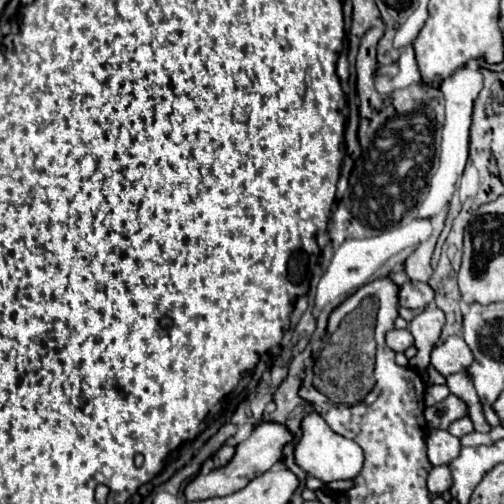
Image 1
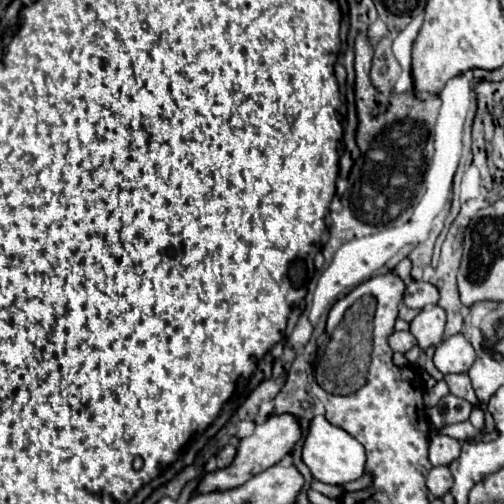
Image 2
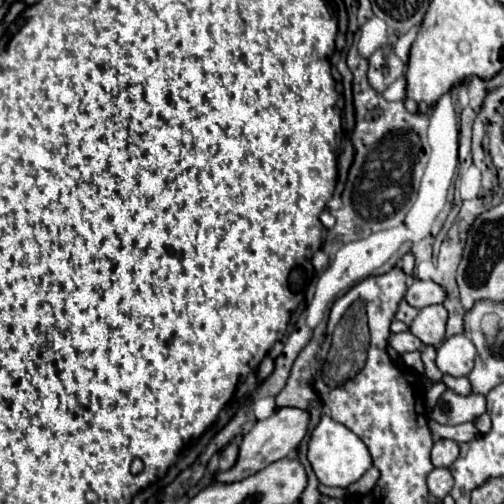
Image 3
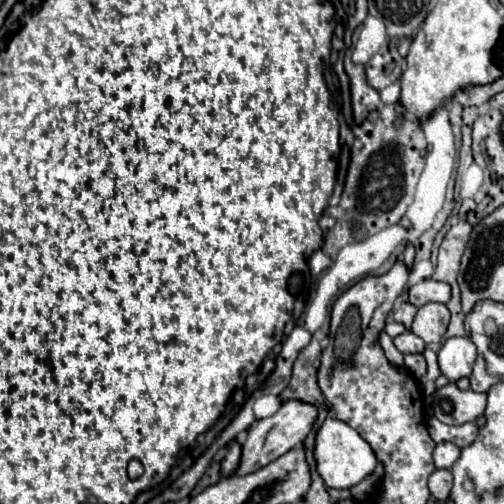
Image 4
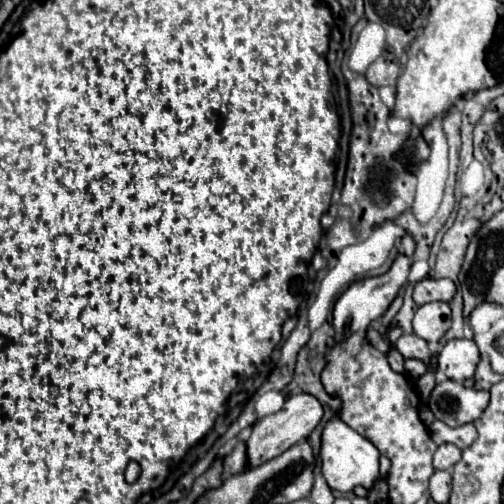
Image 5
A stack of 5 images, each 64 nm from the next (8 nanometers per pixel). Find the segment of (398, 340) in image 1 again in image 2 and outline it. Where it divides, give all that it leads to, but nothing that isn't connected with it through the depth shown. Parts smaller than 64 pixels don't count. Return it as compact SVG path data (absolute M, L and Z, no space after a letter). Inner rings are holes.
M392 332L388 342L394 352L402 352L402 354L408 352L412 346L416 346L416 338L410 332Z

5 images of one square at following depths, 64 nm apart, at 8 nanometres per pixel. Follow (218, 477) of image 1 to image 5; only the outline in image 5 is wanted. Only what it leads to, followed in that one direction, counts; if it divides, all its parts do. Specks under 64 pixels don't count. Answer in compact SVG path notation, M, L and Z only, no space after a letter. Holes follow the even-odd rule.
M290 394L280 412L272 414L272 416L264 416L252 426L252 434L246 442L248 468L256 468L256 466L280 456L290 446L306 440L308 434L318 426L320 420L322 420L322 406L314 396L310 396L310 394Z

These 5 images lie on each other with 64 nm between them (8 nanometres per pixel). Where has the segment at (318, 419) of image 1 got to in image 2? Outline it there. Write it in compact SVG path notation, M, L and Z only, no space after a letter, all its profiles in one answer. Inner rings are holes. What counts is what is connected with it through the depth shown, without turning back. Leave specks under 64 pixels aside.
M314 416L302 446L302 460L310 468L316 480L332 484L332 486L342 486L364 474L366 452L364 452L364 446L356 438L352 438L348 432L332 426L324 416Z

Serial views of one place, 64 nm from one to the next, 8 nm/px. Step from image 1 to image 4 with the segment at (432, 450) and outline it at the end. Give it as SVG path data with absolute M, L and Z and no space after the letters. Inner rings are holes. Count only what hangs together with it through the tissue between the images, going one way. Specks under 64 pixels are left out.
M452 442L438 444L434 448L434 454L432 454L436 468L450 468L458 460L458 456L460 456L460 448L456 444L452 444Z

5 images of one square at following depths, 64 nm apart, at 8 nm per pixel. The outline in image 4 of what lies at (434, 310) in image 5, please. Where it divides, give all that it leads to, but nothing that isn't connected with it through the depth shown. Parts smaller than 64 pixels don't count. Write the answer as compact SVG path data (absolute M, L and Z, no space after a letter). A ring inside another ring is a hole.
M430 302L418 310L412 324L412 332L420 336L426 344L438 344L444 338L448 322L450 322L448 308L444 304Z

